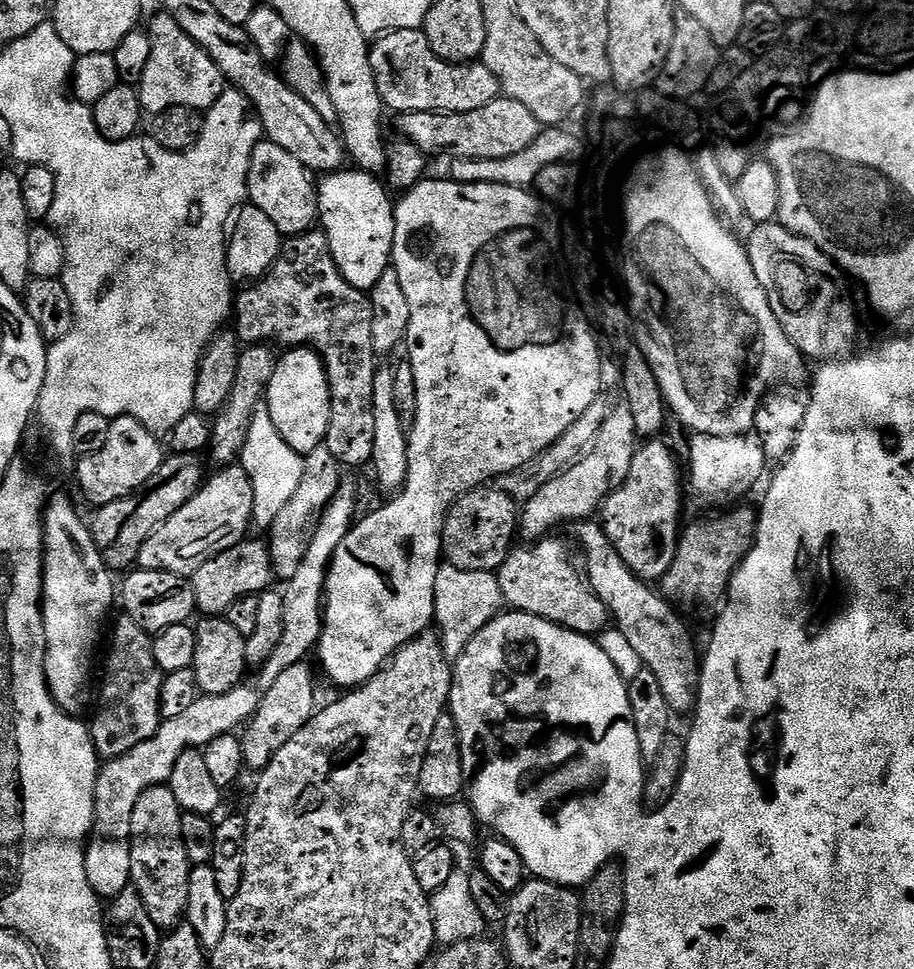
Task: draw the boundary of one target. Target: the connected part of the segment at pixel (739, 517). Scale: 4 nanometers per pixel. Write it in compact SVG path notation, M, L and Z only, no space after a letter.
M744 506L725 511L717 520L700 520L683 529L674 562L662 581L663 595L673 605L719 605L725 599L728 585L732 583L732 575L746 559L756 540L757 509L740 507Z

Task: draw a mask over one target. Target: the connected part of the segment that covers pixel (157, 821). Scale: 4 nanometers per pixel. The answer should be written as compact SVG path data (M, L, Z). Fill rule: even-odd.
M167 784L146 790L134 802L130 834L131 887L142 898L150 922L158 929L171 930L185 919L188 911L188 883L193 865L186 858L186 846L182 846L182 810Z

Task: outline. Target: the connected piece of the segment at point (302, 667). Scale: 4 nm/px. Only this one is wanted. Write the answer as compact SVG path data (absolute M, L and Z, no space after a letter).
M304 662L290 666L290 670L278 674L278 678L263 689L258 710L242 732L244 762L249 769L263 770L274 754L278 754L278 750L282 750L282 746L286 746L286 742L290 742L290 738L294 738L294 734L298 734L298 730L316 715L316 680L308 666Z

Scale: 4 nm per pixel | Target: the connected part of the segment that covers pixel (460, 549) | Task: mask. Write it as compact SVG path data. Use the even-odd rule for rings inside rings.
M485 486L468 492L448 511L444 520L443 559L458 570L496 572L514 547L518 536L518 505L497 487Z

